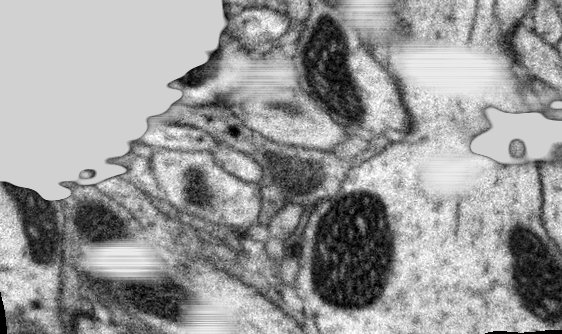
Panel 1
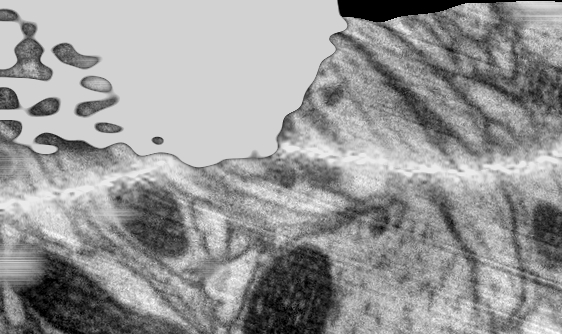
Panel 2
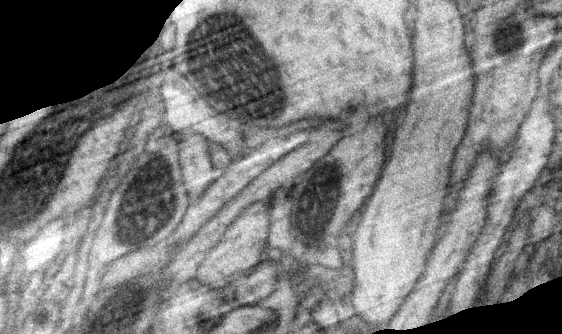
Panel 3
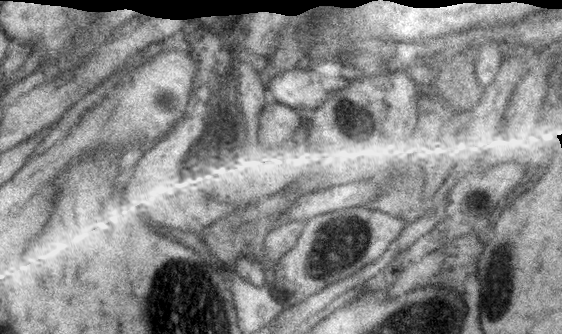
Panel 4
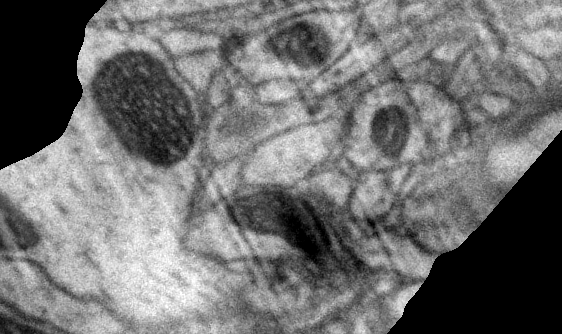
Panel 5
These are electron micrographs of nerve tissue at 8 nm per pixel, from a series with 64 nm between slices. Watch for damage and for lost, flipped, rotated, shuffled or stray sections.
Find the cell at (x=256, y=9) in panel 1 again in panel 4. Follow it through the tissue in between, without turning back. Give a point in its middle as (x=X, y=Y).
(x=303, y=92)

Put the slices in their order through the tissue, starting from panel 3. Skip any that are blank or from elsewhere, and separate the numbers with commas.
3, 2, 4, 5, 1

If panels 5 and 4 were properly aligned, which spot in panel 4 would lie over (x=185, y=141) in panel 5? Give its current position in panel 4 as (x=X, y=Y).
(x=190, y=267)

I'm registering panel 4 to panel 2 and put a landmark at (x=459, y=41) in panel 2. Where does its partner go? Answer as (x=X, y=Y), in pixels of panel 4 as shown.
(x=45, y=34)

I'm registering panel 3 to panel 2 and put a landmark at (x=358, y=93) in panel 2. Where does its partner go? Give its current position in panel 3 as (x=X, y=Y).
(x=400, y=235)

